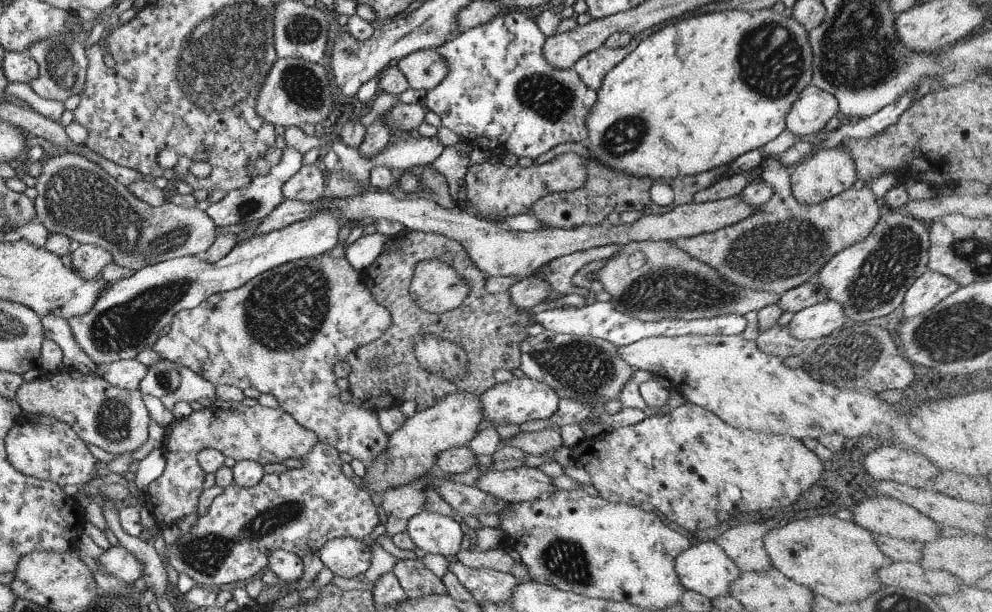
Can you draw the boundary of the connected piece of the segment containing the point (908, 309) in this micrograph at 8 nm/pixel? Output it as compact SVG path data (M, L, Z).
M928 270L916 282L908 288L908 292L902 300L902 310L906 318L913 318L934 308L938 302L942 302L946 296L958 290L959 285L938 272Z

